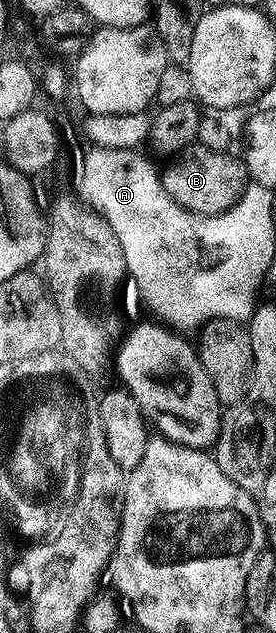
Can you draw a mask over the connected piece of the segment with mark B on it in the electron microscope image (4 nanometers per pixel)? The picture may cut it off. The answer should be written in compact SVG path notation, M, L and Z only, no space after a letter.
M191 147L178 158L176 165L171 165L162 174L163 186L169 196L178 205L191 213L199 213L203 217L218 217L227 209L232 209L244 189L249 184L247 166L234 152L213 151L202 147Z

